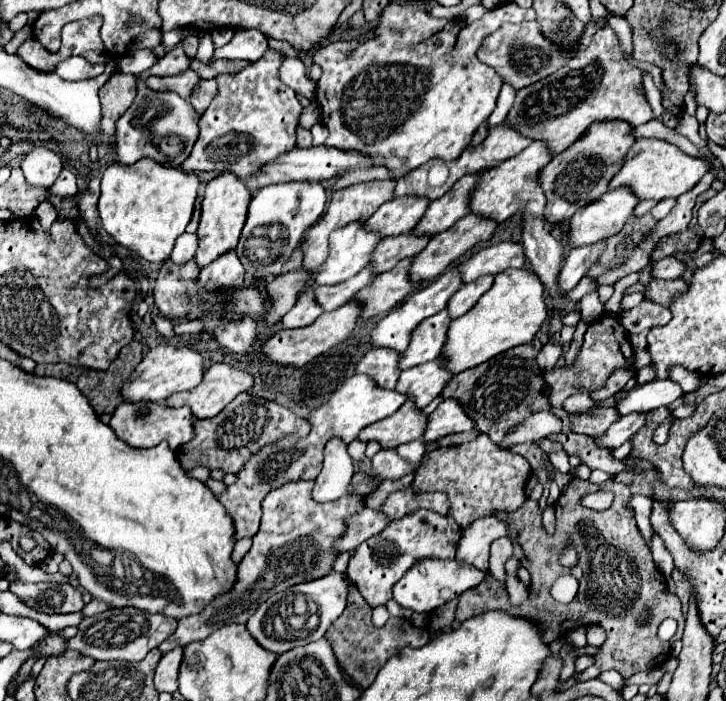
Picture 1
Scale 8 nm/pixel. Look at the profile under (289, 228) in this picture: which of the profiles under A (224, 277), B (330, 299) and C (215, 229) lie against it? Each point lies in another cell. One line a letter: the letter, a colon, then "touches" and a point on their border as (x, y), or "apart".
A: touches (241, 263)
B: apart
C: touches (245, 221)

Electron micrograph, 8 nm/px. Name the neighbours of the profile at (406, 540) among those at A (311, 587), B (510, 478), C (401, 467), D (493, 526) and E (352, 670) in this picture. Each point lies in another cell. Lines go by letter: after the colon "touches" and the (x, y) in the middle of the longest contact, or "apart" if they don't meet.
A: touches (349, 578)
B: touches (455, 521)
C: apart
D: touches (457, 543)
E: touches (363, 597)

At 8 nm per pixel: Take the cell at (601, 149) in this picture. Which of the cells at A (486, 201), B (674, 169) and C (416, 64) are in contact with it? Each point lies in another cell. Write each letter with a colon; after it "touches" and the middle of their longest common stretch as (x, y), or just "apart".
A: touches (542, 188)
B: touches (622, 164)
C: apart

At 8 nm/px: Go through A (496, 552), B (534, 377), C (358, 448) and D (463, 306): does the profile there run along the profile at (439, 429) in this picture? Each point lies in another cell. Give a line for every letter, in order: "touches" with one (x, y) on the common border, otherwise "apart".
A: apart
B: touches (463, 408)
C: apart
D: apart

